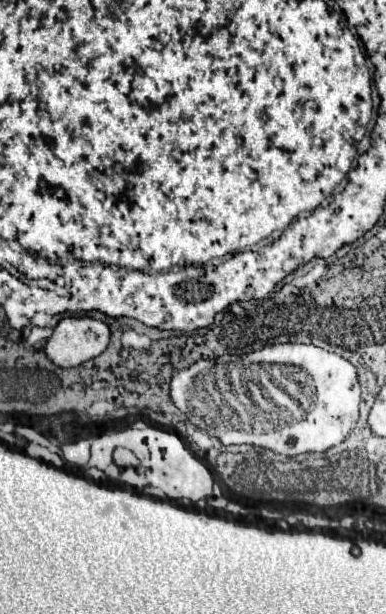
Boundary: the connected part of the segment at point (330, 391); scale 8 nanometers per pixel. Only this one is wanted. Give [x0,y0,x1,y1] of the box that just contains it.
[170,343,360,457]

